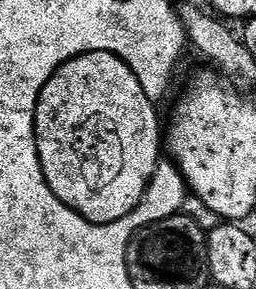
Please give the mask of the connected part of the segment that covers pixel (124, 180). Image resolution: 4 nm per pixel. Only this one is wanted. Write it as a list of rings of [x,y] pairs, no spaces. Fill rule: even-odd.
[[[91,51],[60,66],[43,87],[35,111],[40,164],[54,195],[94,224],[112,224],[128,216],[140,203],[162,159],[162,123],[160,127],[155,107],[136,74],[117,55]]]

